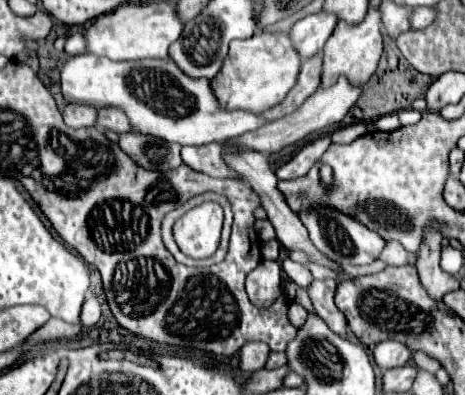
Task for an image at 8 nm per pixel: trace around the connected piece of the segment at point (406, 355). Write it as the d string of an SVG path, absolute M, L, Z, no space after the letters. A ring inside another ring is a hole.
M385 340L377 344L373 350L373 358L381 370L405 366L411 362L411 356L413 352L403 342L397 342L397 340Z

